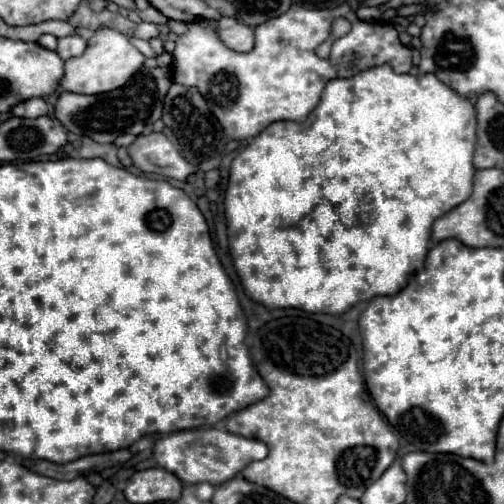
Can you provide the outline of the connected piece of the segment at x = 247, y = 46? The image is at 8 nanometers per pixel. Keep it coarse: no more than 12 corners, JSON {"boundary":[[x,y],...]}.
{"boundary":[[219,19],[219,37],[233,51],[251,51],[255,27]]}

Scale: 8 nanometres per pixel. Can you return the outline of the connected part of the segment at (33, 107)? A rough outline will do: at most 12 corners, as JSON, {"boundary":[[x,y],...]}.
{"boundary":[[27,99],[11,111],[15,117],[51,115],[45,99]]}

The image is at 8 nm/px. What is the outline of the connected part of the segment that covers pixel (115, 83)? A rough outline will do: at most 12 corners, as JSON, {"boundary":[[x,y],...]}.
{"boundary":[[101,25],[65,61],[61,89],[123,87],[145,63],[129,37]]}

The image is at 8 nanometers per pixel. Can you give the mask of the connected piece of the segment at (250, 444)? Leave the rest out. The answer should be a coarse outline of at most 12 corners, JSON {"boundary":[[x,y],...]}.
{"boundary":[[221,429],[161,437],[155,461],[183,483],[221,485],[267,445]]}

